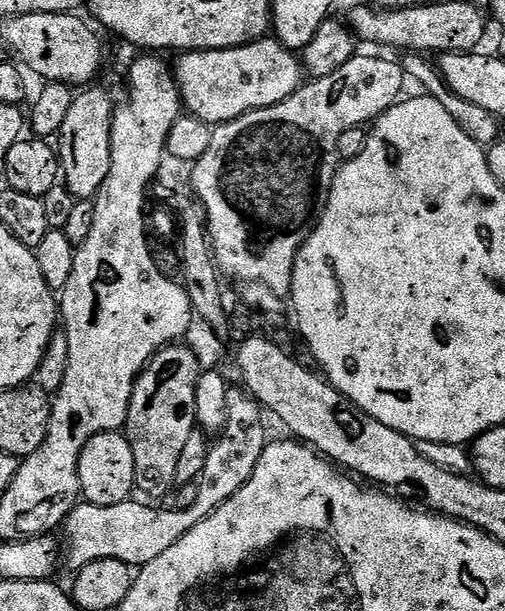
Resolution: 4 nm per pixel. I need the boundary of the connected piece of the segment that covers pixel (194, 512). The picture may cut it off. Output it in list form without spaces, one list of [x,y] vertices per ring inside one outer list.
[[[240,387],[238,389],[229,388],[226,397],[225,425],[217,436],[216,440],[218,441],[215,440],[209,448],[206,465],[203,466],[203,471],[197,479],[198,499],[196,502],[186,508],[170,507],[170,509],[156,509],[152,507],[153,505],[141,503],[137,499],[120,502],[118,505],[112,506],[94,506],[92,503],[79,502],[62,525],[65,564],[68,563],[70,570],[77,571],[94,561],[112,559],[122,561],[123,564],[133,569],[139,569],[149,564],[150,561],[154,561],[159,554],[166,553],[190,529],[194,529],[195,525],[204,521],[214,509],[220,508],[253,475],[254,468],[258,465],[258,460],[262,457],[262,453],[268,444],[264,419],[266,420],[263,408],[256,402],[255,398],[249,395],[247,390]]]

